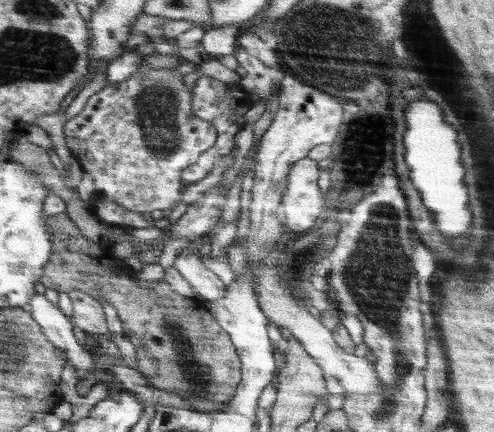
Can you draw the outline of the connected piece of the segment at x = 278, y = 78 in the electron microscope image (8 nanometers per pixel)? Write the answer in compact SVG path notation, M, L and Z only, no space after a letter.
M238 48L235 57L246 70L246 76L241 78L239 85L245 91L252 93L254 97L262 97L262 100L270 100L274 88L280 88L282 79L286 75L286 71L279 67L266 66L259 58L248 54L243 48Z

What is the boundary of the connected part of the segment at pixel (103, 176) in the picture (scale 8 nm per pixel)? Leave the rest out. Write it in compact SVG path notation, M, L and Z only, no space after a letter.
M169 59L167 61L168 63L164 69L146 68L142 72L138 69L128 79L106 85L99 92L92 94L88 98L82 112L74 116L63 126L66 144L71 154L76 156L76 160L78 160L78 164L82 167L83 172L88 172L93 177L97 194L106 196L106 200L116 202L116 204L120 204L126 210L134 213L151 213L153 210L162 210L167 213L176 207L180 201L180 196L183 194L184 187L187 185L182 180L182 170L194 164L204 151L214 145L217 139L217 131L214 128L214 124L198 118L198 116L192 113L192 89L184 85L184 75L172 71L175 67L175 62L169 61Z

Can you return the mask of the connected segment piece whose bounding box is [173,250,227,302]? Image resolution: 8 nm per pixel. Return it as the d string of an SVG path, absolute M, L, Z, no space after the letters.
M197 250L177 255L173 266L206 302L224 298L227 286L202 262Z

